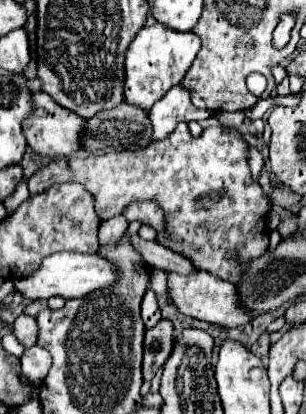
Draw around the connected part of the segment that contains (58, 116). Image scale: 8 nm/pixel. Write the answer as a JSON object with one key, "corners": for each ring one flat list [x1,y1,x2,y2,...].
{"corners":[[50,102,48,106,38,106,22,128,28,146,36,154,66,158,82,150,86,118,62,108,56,102]]}

